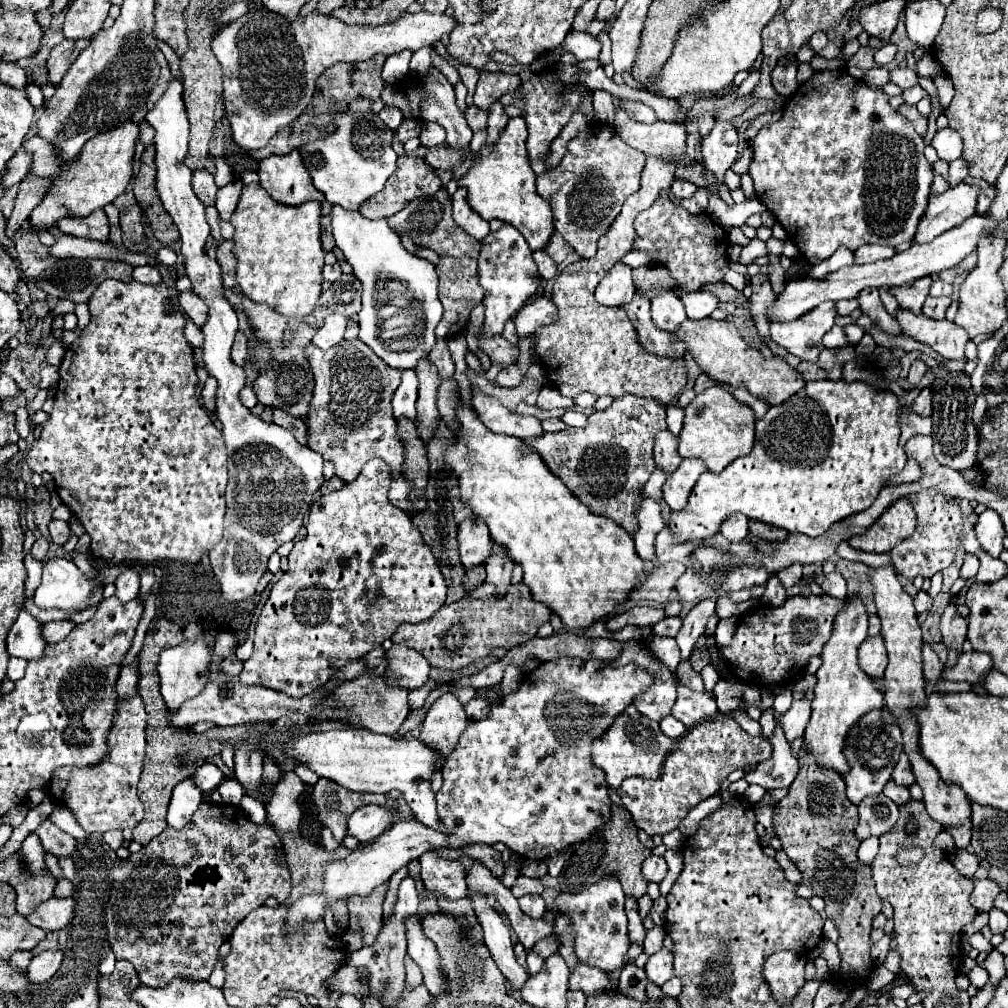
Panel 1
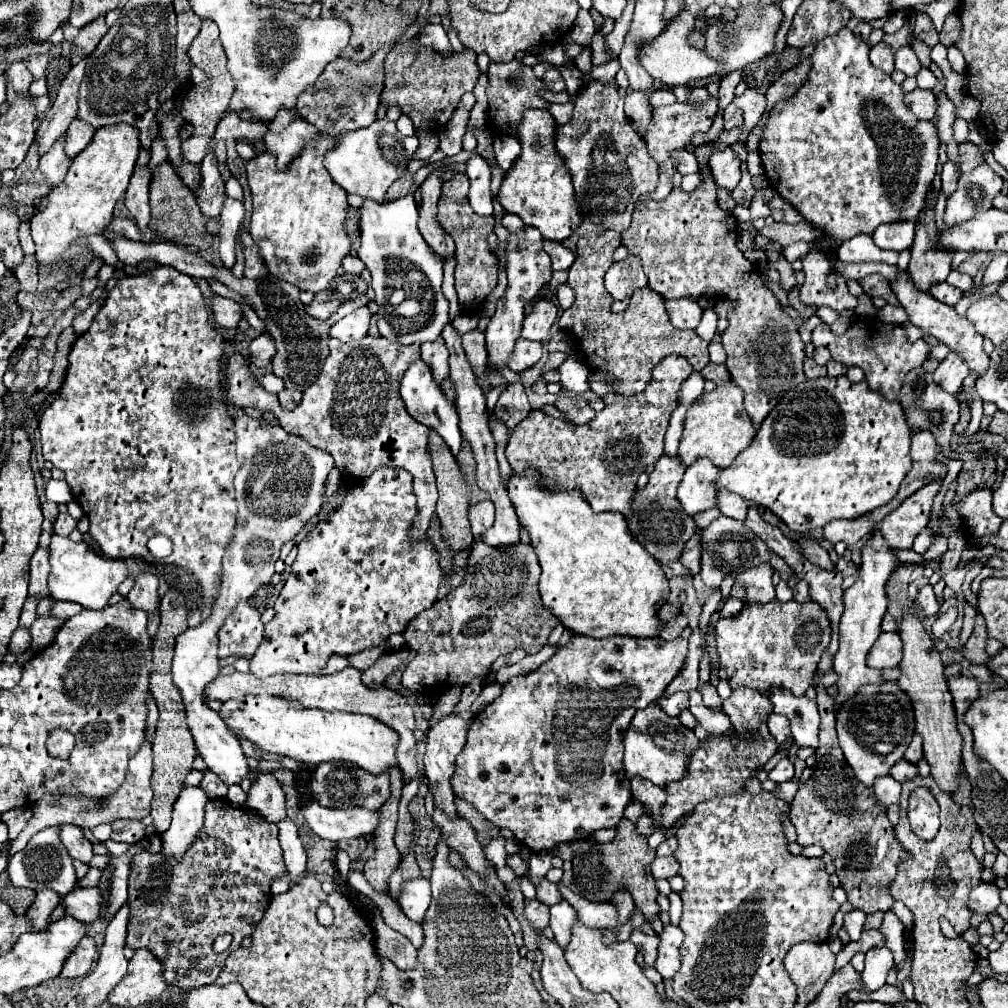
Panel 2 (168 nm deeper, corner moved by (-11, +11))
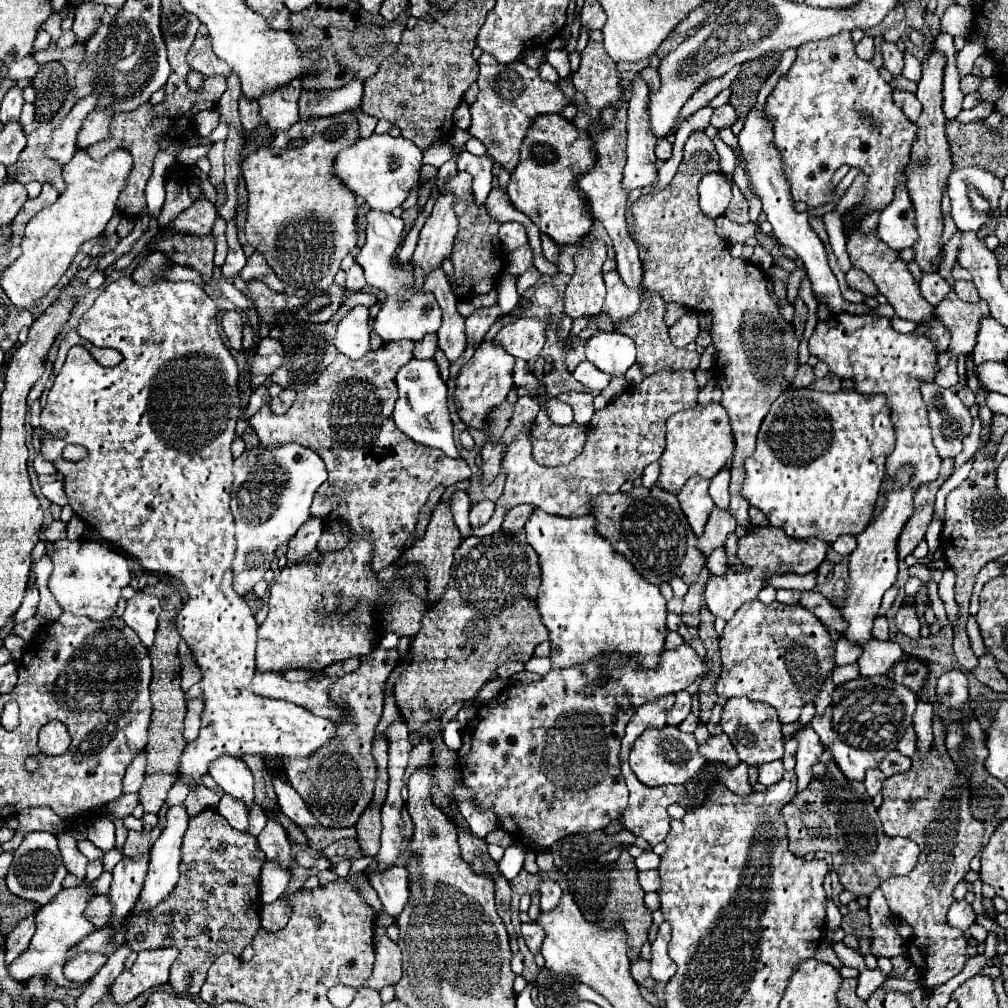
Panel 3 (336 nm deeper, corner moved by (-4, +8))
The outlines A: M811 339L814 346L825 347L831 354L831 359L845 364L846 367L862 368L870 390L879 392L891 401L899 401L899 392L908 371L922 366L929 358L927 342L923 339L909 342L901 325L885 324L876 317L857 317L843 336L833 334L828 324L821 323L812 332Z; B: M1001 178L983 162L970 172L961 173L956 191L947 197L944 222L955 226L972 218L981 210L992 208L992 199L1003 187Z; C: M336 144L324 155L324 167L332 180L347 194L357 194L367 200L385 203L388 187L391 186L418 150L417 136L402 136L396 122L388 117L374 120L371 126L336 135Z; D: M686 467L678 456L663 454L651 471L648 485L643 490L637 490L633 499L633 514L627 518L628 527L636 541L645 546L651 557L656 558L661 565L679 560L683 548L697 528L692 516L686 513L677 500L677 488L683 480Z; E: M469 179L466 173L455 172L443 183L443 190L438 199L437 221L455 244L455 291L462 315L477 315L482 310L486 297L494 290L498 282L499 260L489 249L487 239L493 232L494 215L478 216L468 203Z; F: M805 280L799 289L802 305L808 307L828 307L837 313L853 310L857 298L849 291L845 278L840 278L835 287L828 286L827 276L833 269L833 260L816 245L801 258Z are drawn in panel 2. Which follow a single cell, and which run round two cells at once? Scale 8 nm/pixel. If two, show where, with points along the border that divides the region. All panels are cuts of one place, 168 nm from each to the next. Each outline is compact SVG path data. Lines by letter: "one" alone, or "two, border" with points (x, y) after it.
A: one
B: one
C: one
D: one
E: one
F: one

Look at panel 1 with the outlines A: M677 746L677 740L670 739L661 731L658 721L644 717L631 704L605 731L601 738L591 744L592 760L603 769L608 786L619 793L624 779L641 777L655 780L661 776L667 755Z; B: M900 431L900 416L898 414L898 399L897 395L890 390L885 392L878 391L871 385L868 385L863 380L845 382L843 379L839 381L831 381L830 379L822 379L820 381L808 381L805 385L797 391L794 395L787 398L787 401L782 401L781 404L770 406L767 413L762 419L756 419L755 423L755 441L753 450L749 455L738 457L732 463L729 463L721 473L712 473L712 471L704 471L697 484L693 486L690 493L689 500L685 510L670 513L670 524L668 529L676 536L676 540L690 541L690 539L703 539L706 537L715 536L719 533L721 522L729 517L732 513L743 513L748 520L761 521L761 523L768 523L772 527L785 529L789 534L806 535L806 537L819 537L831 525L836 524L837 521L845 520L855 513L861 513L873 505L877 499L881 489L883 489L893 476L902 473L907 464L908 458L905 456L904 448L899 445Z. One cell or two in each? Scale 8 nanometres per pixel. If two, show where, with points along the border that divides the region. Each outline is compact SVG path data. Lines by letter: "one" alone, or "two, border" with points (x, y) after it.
A: one
B: one

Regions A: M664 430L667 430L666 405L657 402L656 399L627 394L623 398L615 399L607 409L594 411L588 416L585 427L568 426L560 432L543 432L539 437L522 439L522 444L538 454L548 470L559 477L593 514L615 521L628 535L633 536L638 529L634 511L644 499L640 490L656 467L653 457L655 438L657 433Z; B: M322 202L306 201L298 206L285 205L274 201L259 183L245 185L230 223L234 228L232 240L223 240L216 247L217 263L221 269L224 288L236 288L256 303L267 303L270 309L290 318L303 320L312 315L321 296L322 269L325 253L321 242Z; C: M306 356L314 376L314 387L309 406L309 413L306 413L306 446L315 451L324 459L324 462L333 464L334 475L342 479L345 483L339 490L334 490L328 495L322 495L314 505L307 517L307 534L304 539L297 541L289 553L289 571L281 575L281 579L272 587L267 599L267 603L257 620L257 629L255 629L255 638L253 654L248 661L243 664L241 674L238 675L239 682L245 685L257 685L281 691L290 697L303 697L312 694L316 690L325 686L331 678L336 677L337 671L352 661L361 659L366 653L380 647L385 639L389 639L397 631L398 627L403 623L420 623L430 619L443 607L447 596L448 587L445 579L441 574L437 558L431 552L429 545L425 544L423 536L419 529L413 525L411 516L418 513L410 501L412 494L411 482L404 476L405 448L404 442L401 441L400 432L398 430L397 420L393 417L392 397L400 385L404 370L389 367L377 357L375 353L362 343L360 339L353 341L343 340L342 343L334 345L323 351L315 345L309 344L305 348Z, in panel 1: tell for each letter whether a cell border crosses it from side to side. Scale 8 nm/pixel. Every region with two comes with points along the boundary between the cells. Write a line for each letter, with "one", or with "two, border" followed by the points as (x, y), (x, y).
A: one
B: two, border (232, 240), (233, 252), (237, 259), (235, 268), (237, 288)
C: two, border (345, 482), (356, 477), (371, 457), (382, 458), (391, 470), (387, 498), (410, 516)

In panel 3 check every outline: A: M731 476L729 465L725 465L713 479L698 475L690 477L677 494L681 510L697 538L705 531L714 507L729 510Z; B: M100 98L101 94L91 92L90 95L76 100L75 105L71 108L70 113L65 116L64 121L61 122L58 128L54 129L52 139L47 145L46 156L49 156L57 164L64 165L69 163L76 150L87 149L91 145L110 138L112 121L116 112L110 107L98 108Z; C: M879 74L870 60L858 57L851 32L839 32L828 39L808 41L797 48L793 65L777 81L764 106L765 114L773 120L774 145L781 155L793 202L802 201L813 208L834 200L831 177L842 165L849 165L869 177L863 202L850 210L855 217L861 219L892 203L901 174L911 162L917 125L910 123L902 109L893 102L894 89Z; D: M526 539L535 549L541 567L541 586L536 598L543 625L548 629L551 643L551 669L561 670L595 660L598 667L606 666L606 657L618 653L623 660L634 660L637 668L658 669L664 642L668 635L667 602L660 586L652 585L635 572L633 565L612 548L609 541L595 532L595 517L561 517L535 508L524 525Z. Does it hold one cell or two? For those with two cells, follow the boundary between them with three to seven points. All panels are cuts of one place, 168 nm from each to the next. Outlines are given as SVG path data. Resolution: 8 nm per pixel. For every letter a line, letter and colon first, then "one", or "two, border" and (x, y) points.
A: two, border (710, 480), (707, 492), (716, 506)
B: two, border (97, 108), (82, 122), (76, 138), (77, 149)
C: one
D: one

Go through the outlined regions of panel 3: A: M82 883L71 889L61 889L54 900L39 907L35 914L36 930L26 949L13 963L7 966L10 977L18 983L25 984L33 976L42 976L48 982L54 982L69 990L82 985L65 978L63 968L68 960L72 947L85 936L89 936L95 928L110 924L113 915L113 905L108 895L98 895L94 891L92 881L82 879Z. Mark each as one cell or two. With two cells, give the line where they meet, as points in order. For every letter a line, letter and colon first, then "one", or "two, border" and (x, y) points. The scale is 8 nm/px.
A: two, border (96, 895), (86, 904), (84, 910), (86, 918), (95, 927)

